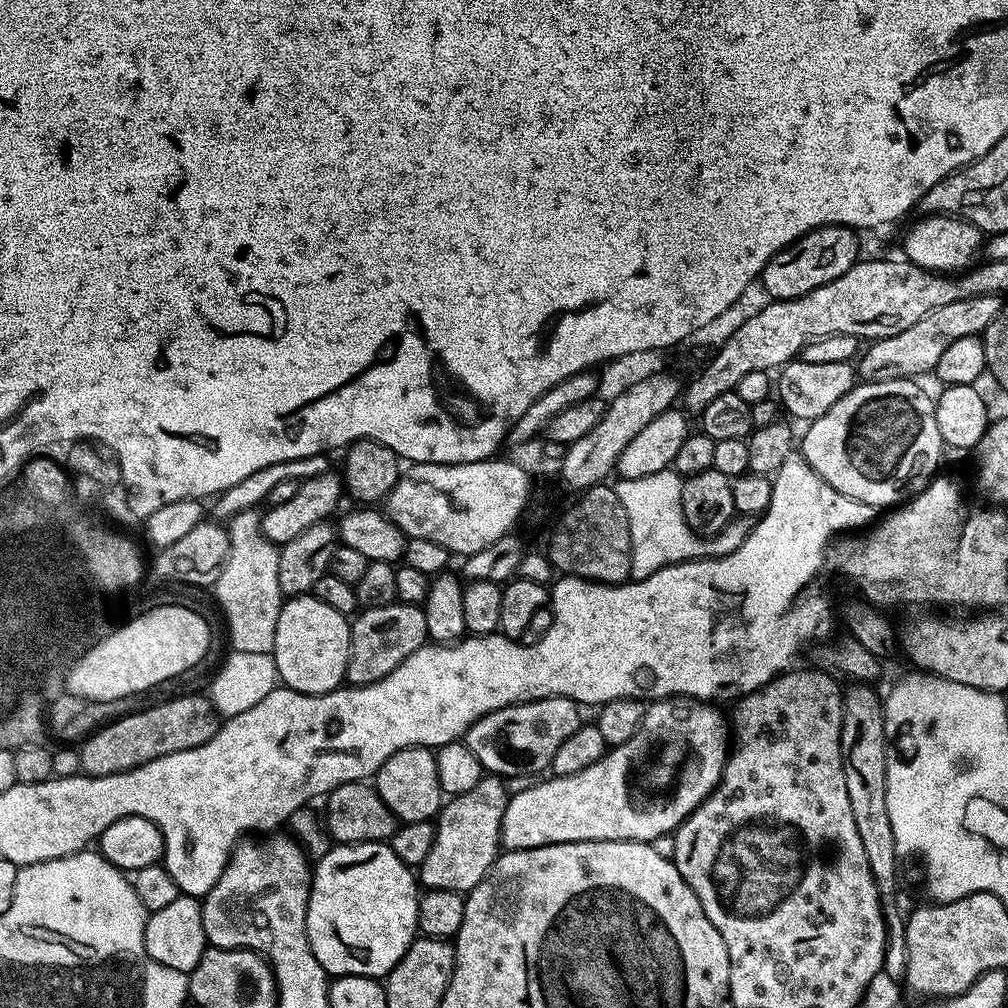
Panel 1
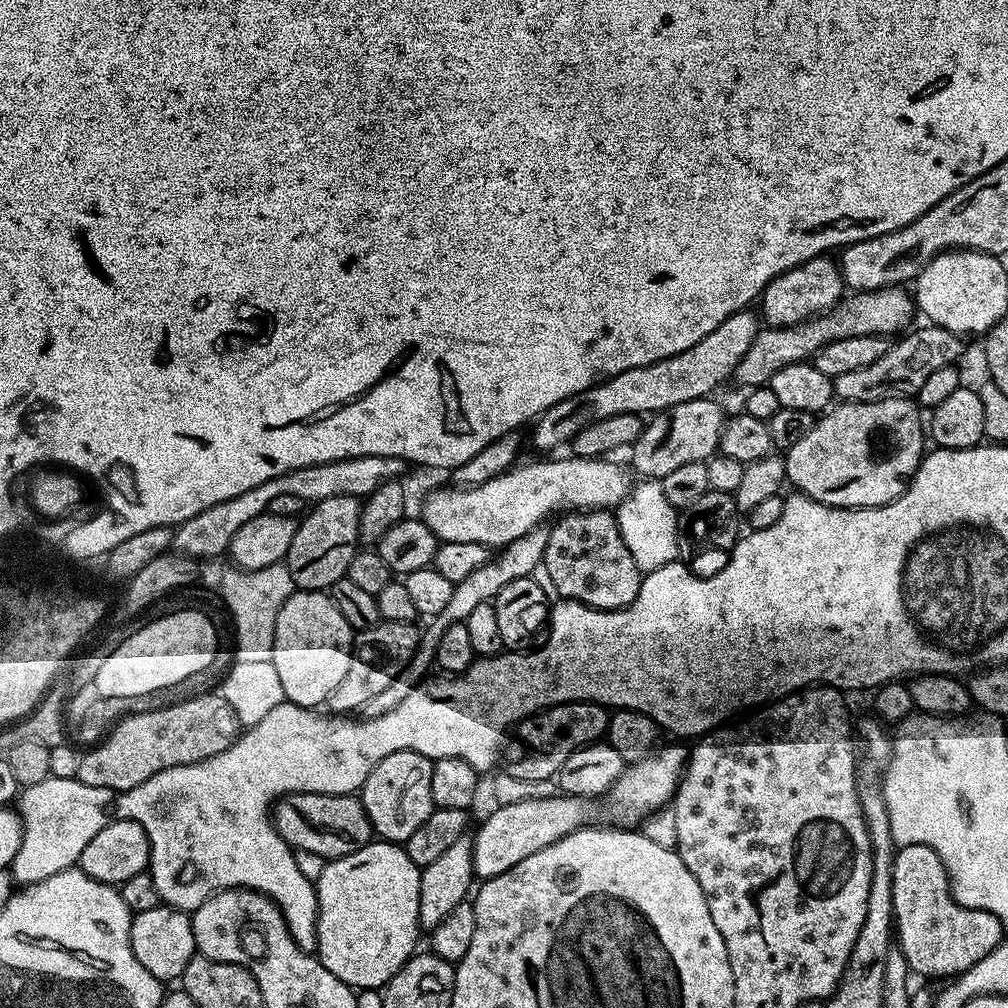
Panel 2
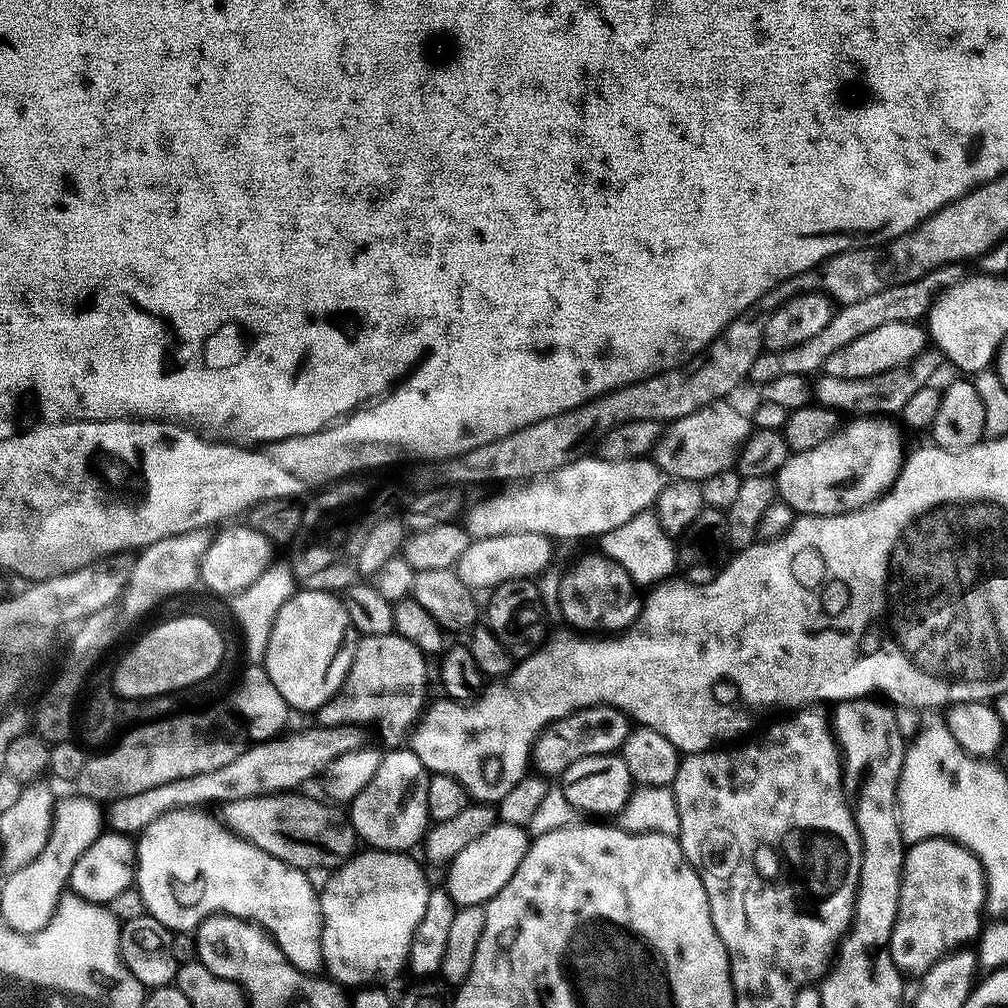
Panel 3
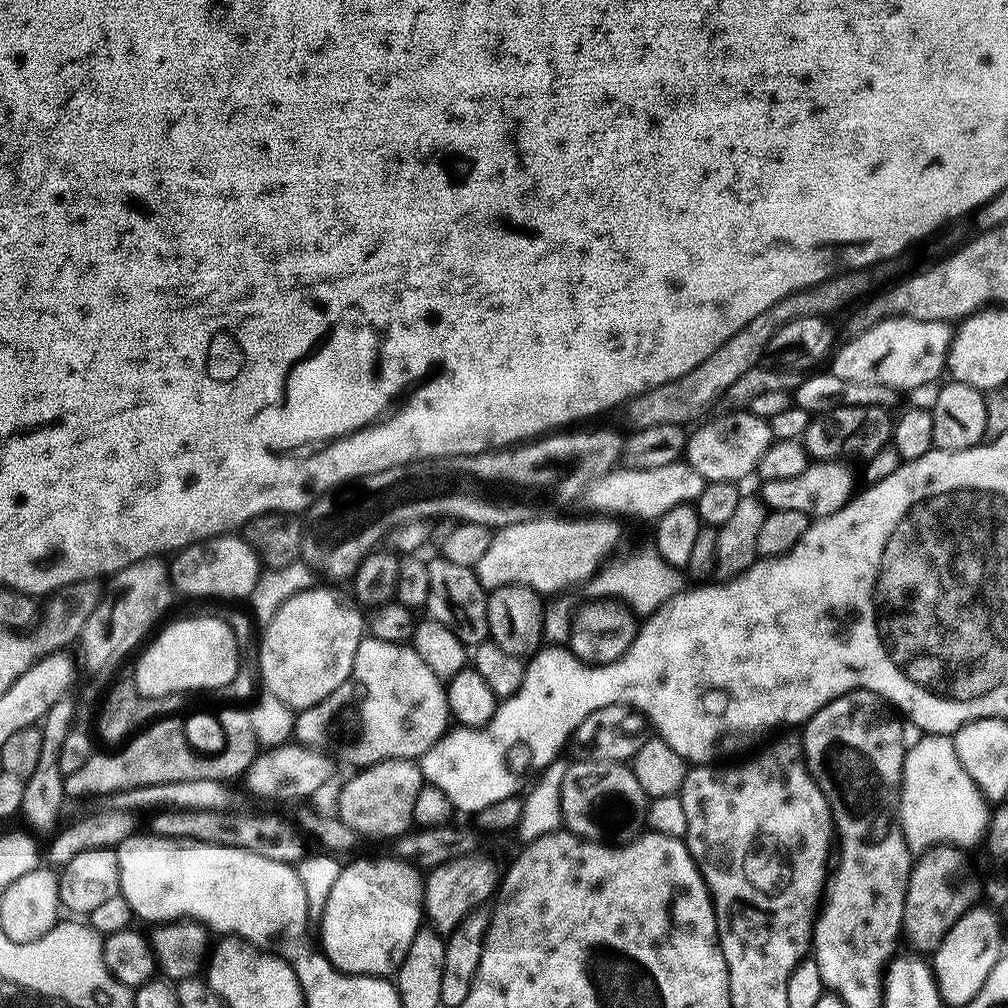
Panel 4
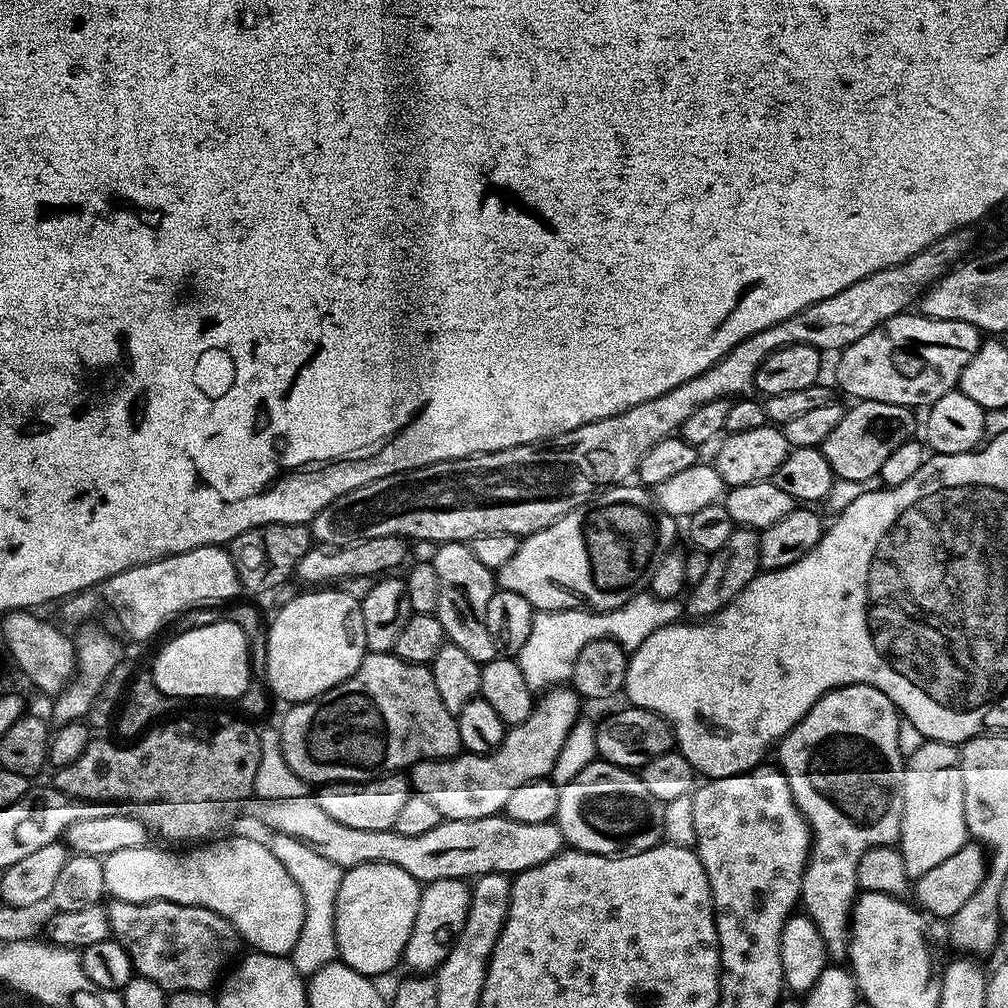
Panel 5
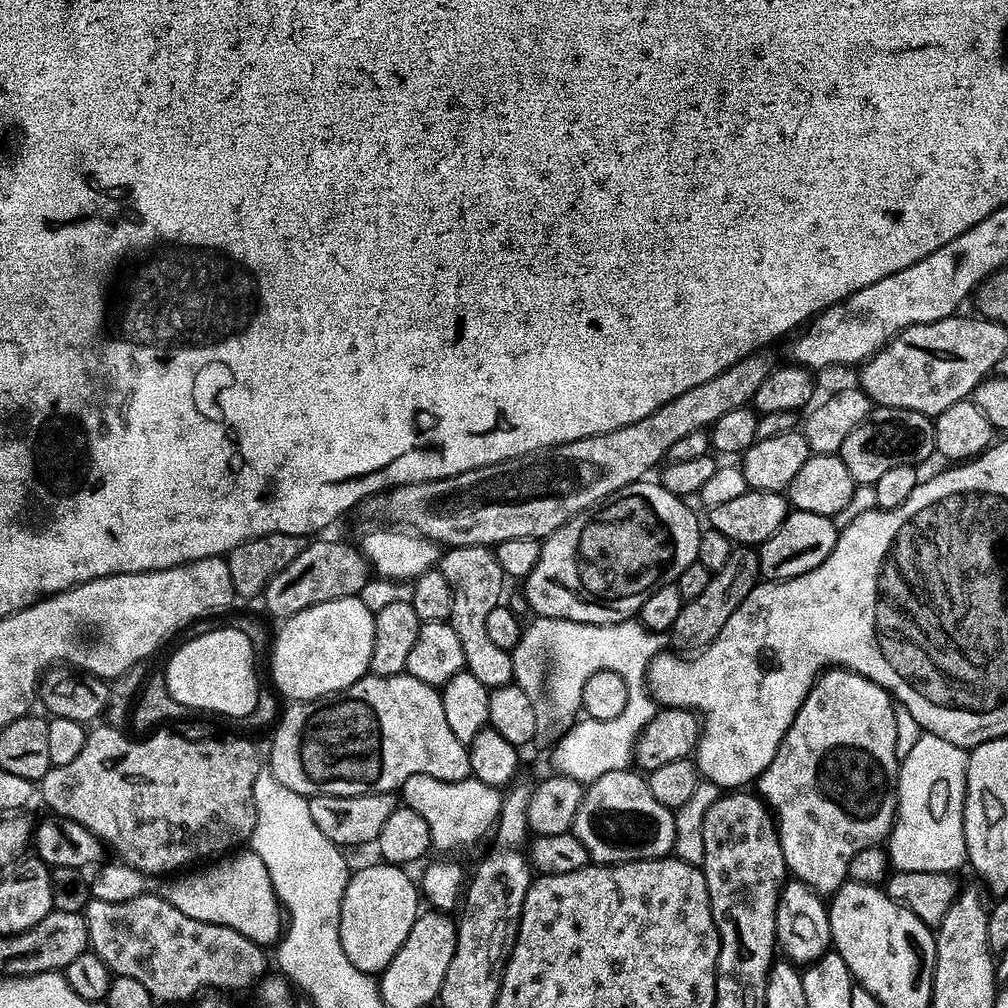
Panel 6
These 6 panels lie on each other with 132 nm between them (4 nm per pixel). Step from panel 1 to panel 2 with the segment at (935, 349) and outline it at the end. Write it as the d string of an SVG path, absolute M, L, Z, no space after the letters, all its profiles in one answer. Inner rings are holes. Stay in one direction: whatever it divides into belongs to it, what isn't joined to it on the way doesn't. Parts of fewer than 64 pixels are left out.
M935 326L927 327L901 335L897 339L901 340L888 347L878 362L870 362L870 366L862 366L862 370L849 370L834 377L832 391L835 399L846 404L861 404L891 396L915 397L922 382L926 382L934 370L942 370L942 366L947 364L955 365L966 347L965 341L955 332Z

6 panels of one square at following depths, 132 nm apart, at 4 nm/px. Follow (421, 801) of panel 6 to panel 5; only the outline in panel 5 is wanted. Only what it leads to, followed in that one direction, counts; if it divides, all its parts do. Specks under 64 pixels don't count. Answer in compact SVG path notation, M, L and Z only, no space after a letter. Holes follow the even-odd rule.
M557 686L545 691L535 701L530 718L505 731L504 740L495 752L486 756L457 754L447 760L422 760L413 764L410 784L415 795L426 798L445 820L473 820L503 813L506 798L518 786L549 775L580 716L580 704L581 697L571 687Z

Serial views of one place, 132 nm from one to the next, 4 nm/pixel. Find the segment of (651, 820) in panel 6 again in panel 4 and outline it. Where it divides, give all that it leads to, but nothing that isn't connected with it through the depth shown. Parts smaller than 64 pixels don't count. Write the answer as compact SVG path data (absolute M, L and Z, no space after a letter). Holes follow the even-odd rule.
M583 759L565 770L564 781L561 782L560 789L558 789L563 827L574 835L581 836L584 840L592 841L593 844L609 846L629 844L636 839L638 834L645 831L646 813L650 803L649 796L642 790L642 786L638 786L638 778L634 778L632 769L627 763Z

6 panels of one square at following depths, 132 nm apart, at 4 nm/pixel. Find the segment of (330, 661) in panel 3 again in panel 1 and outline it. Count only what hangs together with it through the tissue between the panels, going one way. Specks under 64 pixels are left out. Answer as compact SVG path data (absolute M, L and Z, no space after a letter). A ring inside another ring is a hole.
M311 594L285 599L278 614L271 651L276 660L278 680L283 687L315 696L334 691L345 683L351 649L349 617L338 614L334 606L326 606L326 602Z

